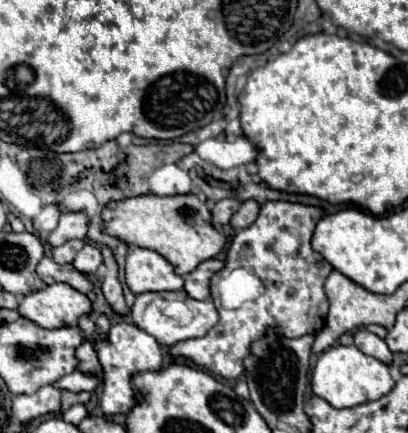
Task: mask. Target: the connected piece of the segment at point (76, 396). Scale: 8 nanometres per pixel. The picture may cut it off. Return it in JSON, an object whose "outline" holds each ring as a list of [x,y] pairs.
{"outline":[[[63,391],[63,411],[69,409],[75,403],[87,403],[89,401],[89,393],[71,393],[71,391]]]}

